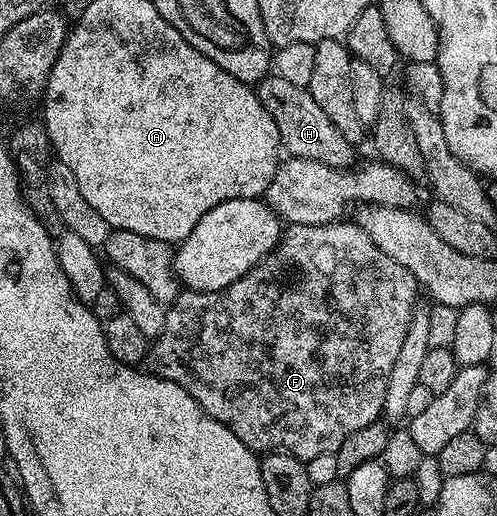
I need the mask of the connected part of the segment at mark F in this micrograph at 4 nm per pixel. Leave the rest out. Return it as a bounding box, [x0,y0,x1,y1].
[146,221,418,461]

